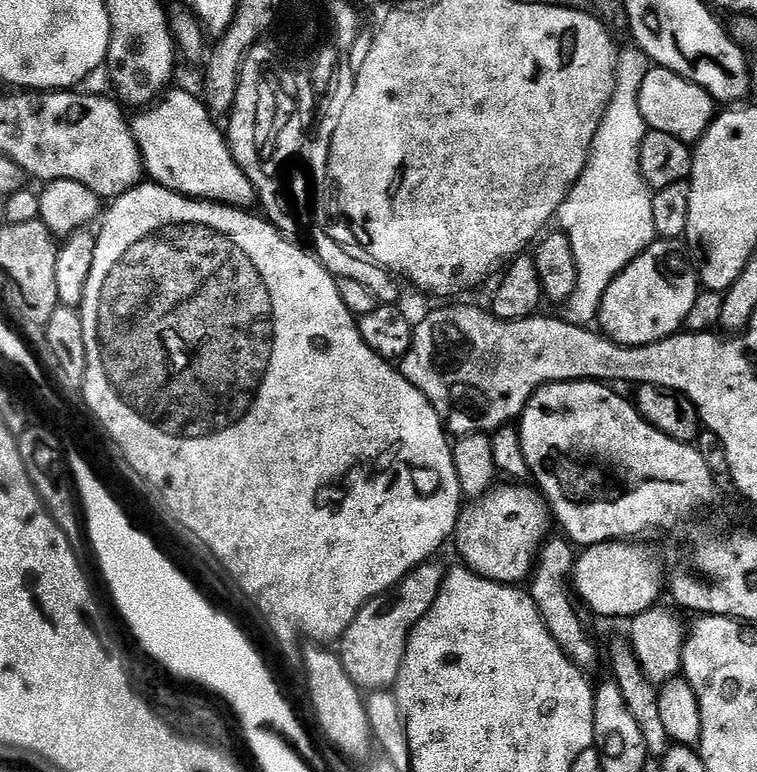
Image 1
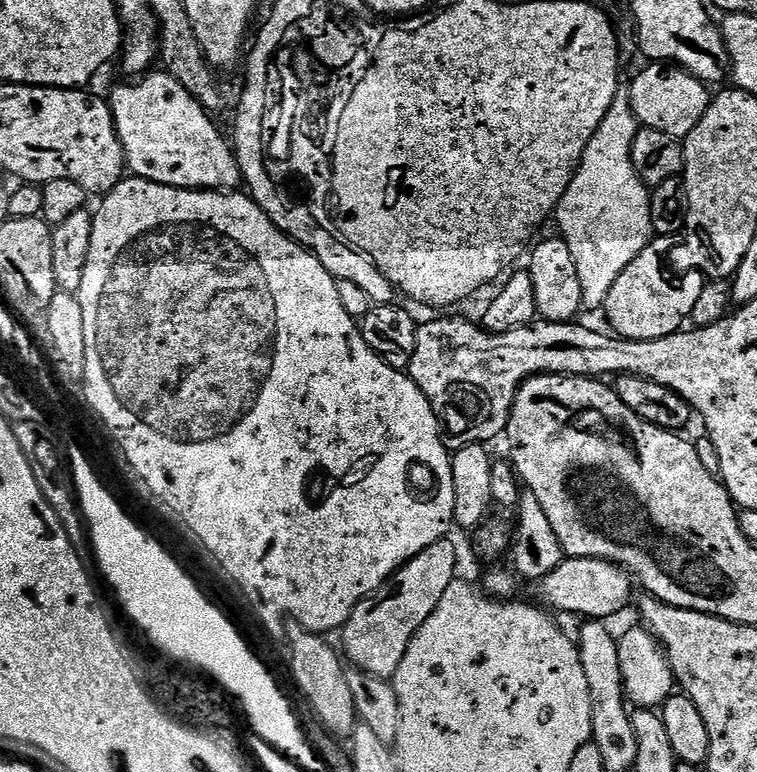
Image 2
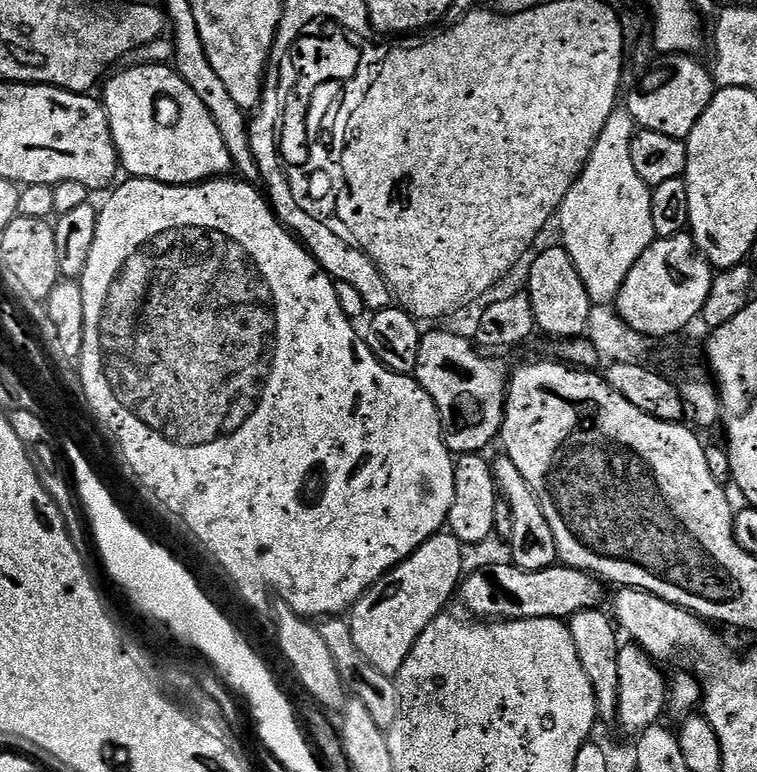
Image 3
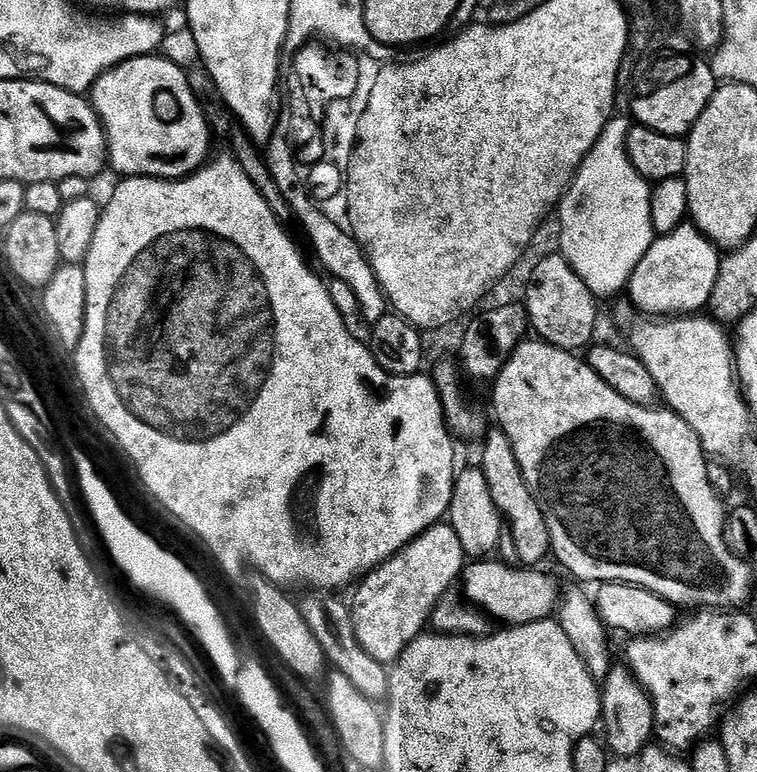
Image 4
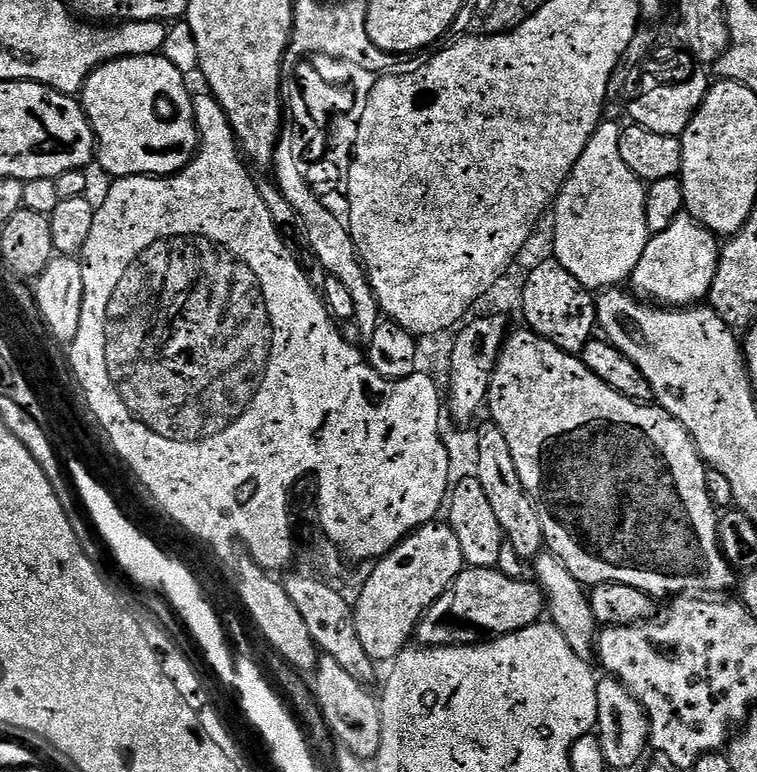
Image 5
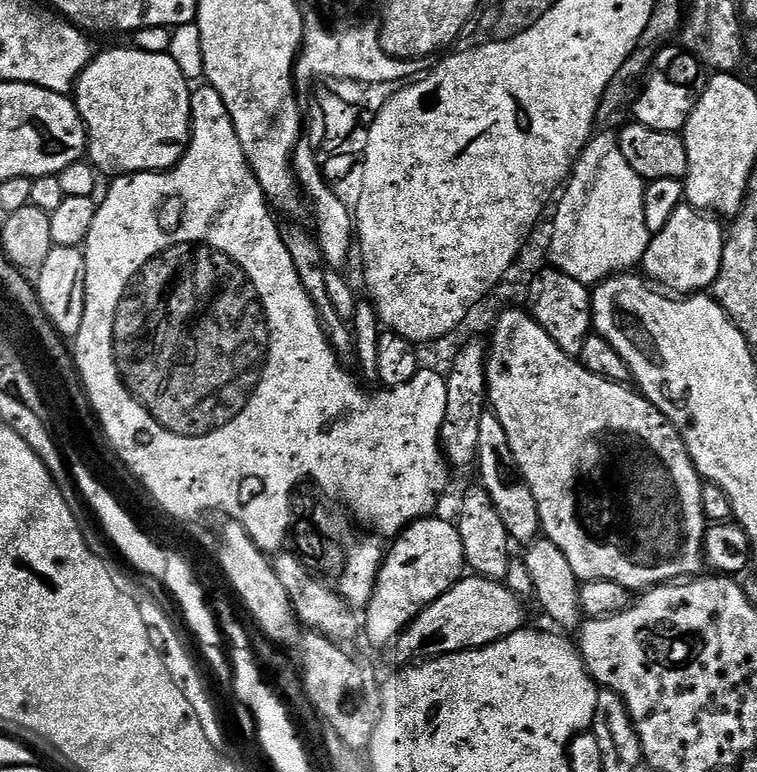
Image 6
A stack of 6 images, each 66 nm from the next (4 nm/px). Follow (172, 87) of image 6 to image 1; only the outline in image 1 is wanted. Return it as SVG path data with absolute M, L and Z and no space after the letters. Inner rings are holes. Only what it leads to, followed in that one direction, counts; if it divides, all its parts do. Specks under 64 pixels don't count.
M175 88L165 91L155 103L137 111L140 113L130 120L147 179L180 196L251 209L258 200L255 186L232 156L221 125L220 128L216 125L219 123L197 93L195 96Z

